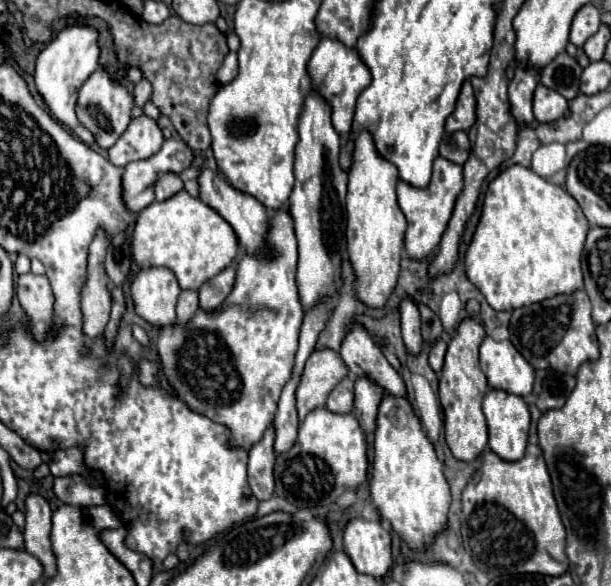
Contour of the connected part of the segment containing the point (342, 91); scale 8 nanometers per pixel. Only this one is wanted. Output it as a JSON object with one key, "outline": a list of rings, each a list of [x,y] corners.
{"outline":[[[322,36],[310,58],[308,70],[312,76],[312,86],[316,86],[316,90],[332,104],[332,124],[334,124],[336,132],[350,134],[358,92],[362,92],[362,88],[366,88],[366,84],[370,84],[370,70],[362,62],[358,50],[344,46],[336,38]]]}

